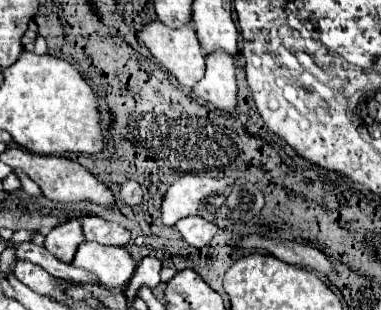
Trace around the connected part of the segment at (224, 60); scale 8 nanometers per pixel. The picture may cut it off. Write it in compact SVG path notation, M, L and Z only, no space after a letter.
M216 50L212 54L206 54L206 74L200 82L194 84L194 94L206 102L212 102L216 108L232 112L236 106L236 78L234 78L234 60L228 52Z

